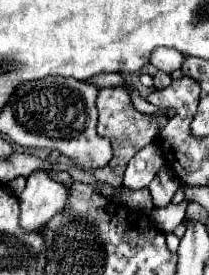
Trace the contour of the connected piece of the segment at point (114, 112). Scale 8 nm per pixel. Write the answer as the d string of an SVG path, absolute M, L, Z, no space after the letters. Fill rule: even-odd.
M115 86L115 88L103 88L97 96L97 110L99 110L99 122L97 122L97 132L105 138L109 138L113 142L113 152L115 152L115 158L105 166L105 168L99 168L99 170L93 170L91 174L99 180L99 182L105 182L113 188L119 188L121 182L123 182L123 172L125 172L125 166L127 162L141 150L145 148L147 144L153 142L155 134L157 134L157 122L153 120L153 116L165 116L165 114L141 114L139 110L135 110L133 102L131 102L131 92L129 92L129 86Z

